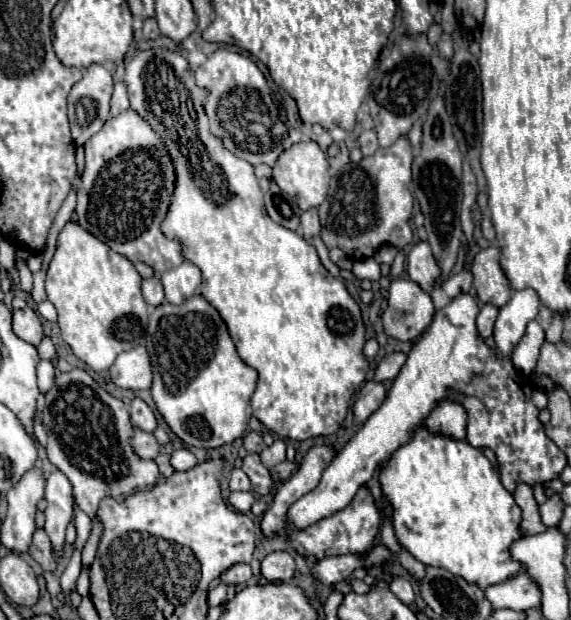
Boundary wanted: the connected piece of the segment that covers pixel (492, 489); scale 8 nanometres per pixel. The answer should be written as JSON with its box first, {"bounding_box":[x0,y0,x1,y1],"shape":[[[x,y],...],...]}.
{"bounding_box":[381,427,525,589],"shape":[[[421,427],[413,439],[399,447],[387,467],[381,469],[383,495],[393,505],[393,527],[397,541],[421,563],[431,567],[443,567],[455,577],[463,577],[467,583],[487,589],[489,585],[503,583],[525,571],[523,563],[511,559],[509,547],[513,541],[521,539],[521,507],[515,503],[513,495],[503,487],[499,473],[491,467],[491,461],[481,453],[481,449],[471,447],[467,441],[455,441],[443,435],[431,435]]]}

